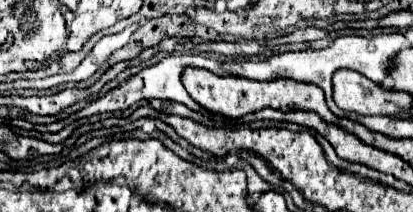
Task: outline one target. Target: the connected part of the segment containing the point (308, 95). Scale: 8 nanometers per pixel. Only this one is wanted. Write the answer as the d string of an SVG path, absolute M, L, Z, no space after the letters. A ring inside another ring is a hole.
M185 69L185 89L187 93L207 111L211 113L221 113L225 117L243 117L247 113L253 113L257 109L273 107L281 111L293 111L293 109L309 109L319 113L325 121L341 125L345 131L355 133L361 141L367 145L375 145L375 131L365 129L361 123L345 119L345 117L335 117L329 107L325 105L325 95L323 89L317 87L315 83L301 83L293 79L275 79L275 81L251 81L251 79L241 79L241 77L219 77L215 73L209 73L205 69Z

